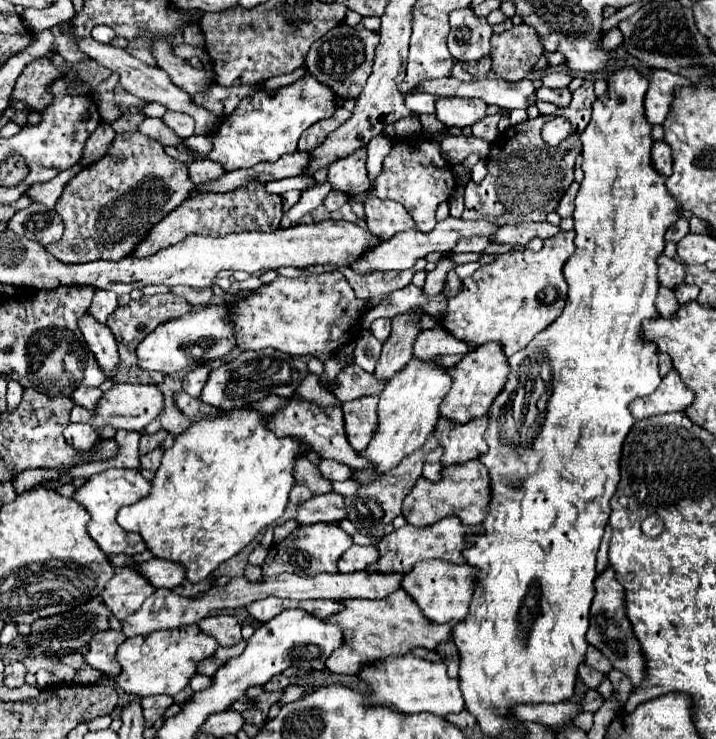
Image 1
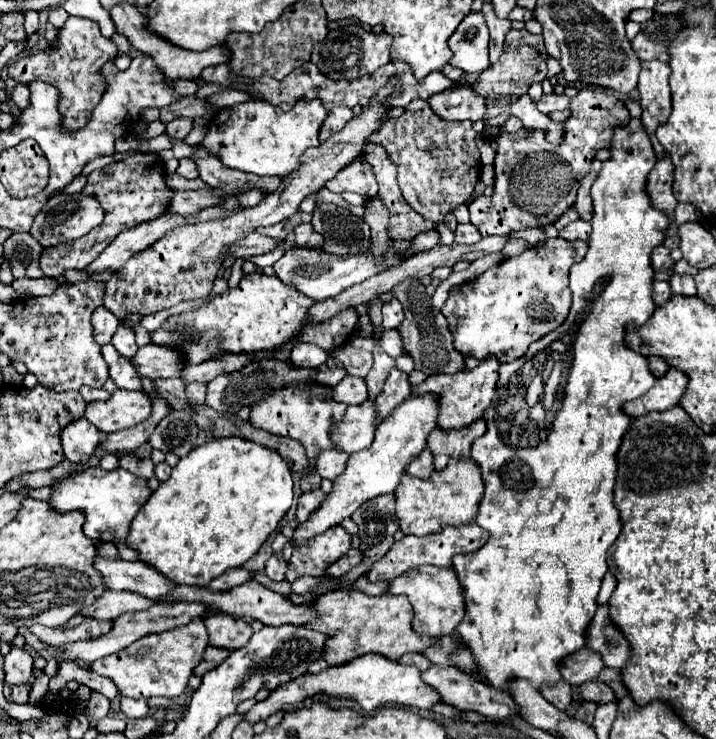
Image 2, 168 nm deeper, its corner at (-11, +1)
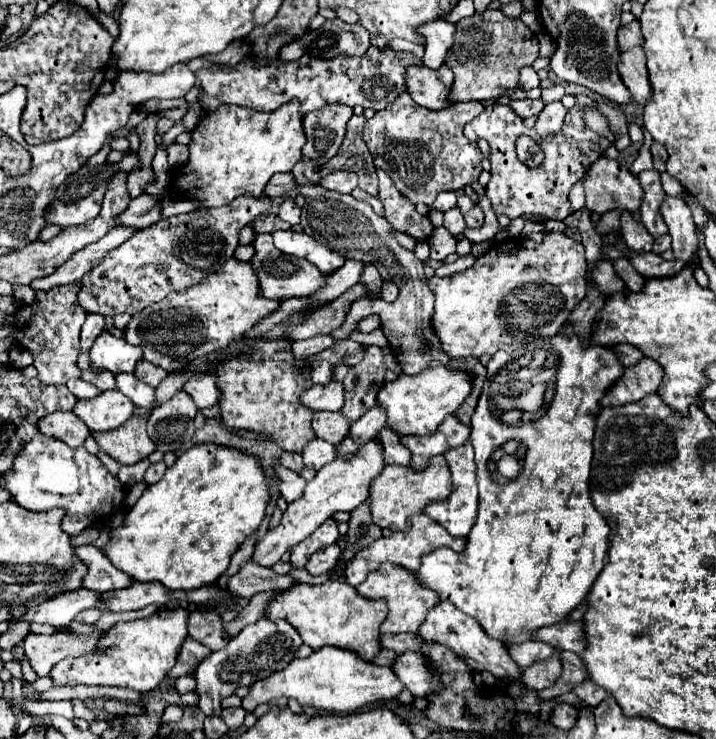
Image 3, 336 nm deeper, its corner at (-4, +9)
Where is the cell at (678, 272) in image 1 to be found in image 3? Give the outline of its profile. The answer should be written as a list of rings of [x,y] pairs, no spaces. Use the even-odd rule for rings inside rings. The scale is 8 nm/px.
[[[629,212],[621,214],[621,234],[627,246],[633,248],[635,252],[649,252],[653,246],[653,238],[645,230],[645,226],[637,222]]]

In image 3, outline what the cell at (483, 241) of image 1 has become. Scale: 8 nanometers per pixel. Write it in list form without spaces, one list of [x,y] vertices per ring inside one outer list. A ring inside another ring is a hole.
[[[457,206],[451,208],[451,210],[447,210],[447,212],[443,214],[443,218],[445,218],[443,226],[445,226],[453,236],[459,236],[459,234],[465,230],[465,220],[463,220],[463,216],[461,216],[461,212],[459,212]]]

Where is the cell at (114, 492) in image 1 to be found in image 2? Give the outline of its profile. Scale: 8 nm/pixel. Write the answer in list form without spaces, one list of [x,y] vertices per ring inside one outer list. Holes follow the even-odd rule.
[[[86,468],[84,472],[74,474],[74,478],[62,480],[54,484],[54,494],[50,500],[50,506],[56,512],[70,512],[70,510],[82,510],[86,516],[84,522],[84,534],[96,542],[112,542],[122,544],[126,542],[130,522],[142,508],[142,504],[150,498],[152,490],[148,488],[146,478],[138,478],[132,472],[126,472],[124,468],[116,470],[102,470],[102,468]]]

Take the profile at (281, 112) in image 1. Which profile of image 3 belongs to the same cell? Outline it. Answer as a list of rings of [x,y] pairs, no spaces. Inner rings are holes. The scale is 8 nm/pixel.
[[[297,100],[283,104],[277,112],[251,112],[251,108],[237,108],[225,104],[213,114],[205,114],[197,128],[193,130],[193,140],[189,144],[189,160],[177,172],[177,178],[171,178],[171,190],[187,196],[197,202],[201,208],[215,208],[229,204],[241,194],[251,194],[255,198],[265,196],[265,186],[277,172],[291,172],[293,166],[301,160],[301,148],[305,144],[305,134],[301,132],[301,112]]]

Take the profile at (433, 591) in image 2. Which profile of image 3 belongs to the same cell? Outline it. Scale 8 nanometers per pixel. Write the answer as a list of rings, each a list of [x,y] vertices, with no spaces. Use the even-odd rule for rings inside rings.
[[[381,564],[381,568],[377,568],[375,572],[369,572],[367,580],[363,584],[359,584],[355,588],[359,592],[359,596],[367,598],[367,600],[385,600],[389,614],[385,618],[385,622],[381,624],[381,632],[389,632],[389,634],[401,634],[401,632],[417,632],[419,626],[423,624],[429,608],[433,608],[433,604],[439,602],[439,596],[435,592],[429,592],[427,588],[421,588],[421,584],[417,584],[417,580],[413,580],[413,572],[409,572],[407,568],[397,568],[395,564]]]

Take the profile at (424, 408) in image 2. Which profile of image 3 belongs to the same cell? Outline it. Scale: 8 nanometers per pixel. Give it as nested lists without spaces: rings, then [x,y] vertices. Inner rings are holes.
[[[377,438],[367,442],[353,456],[337,458],[337,460],[325,464],[325,468],[321,468],[317,472],[317,476],[311,482],[307,482],[307,486],[303,490],[303,496],[287,506],[287,510],[281,516],[279,526],[269,530],[255,544],[255,552],[253,552],[251,560],[259,566],[271,568],[273,564],[277,564],[281,560],[281,556],[287,550],[291,550],[297,542],[305,540],[311,532],[315,532],[329,516],[333,516],[335,512],[355,510],[361,502],[367,500],[369,484],[371,484],[373,476],[377,476],[377,472],[381,472],[381,466],[383,466],[383,456],[381,456],[381,444],[377,444]]]

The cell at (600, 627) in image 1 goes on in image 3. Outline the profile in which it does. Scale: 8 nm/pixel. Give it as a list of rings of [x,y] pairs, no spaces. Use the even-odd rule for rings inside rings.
[[[559,622],[551,626],[543,626],[537,632],[533,632],[533,640],[547,642],[561,650],[571,650],[575,654],[581,654],[583,646],[583,622]]]

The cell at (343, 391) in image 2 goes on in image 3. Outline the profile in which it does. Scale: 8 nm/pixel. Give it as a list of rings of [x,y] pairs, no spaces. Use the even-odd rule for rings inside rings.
[[[329,382],[329,384],[315,384],[309,390],[301,394],[301,404],[313,412],[317,410],[327,410],[327,412],[337,412],[341,410],[343,404],[343,388],[341,382]]]

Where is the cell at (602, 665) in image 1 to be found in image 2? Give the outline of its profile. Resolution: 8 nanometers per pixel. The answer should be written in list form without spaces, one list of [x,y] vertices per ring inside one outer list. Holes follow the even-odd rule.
[[[582,648],[580,652],[574,652],[572,656],[564,658],[564,664],[560,666],[564,680],[572,686],[580,686],[586,680],[598,678],[602,668],[606,668],[602,656],[590,652],[588,648]]]

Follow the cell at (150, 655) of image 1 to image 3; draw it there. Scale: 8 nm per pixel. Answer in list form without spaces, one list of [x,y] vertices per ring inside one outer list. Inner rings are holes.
[[[163,608],[141,620],[117,622],[99,640],[95,652],[79,658],[65,658],[53,666],[53,686],[119,686],[141,694],[153,690],[177,660],[179,646],[187,638],[187,618],[189,610],[185,608]]]

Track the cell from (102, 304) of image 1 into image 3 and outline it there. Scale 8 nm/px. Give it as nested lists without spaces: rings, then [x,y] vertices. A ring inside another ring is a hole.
[[[87,314],[87,320],[81,328],[81,350],[89,350],[95,342],[95,338],[105,330],[105,318],[97,314]]]

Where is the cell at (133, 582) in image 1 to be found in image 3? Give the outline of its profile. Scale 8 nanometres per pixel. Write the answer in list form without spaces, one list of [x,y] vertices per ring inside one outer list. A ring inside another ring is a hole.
[[[73,590],[73,592],[61,592],[49,600],[43,600],[41,604],[35,604],[27,610],[27,614],[19,620],[23,622],[39,622],[39,624],[49,624],[49,626],[67,626],[77,612],[85,608],[99,608],[97,604],[97,592],[89,590]]]

